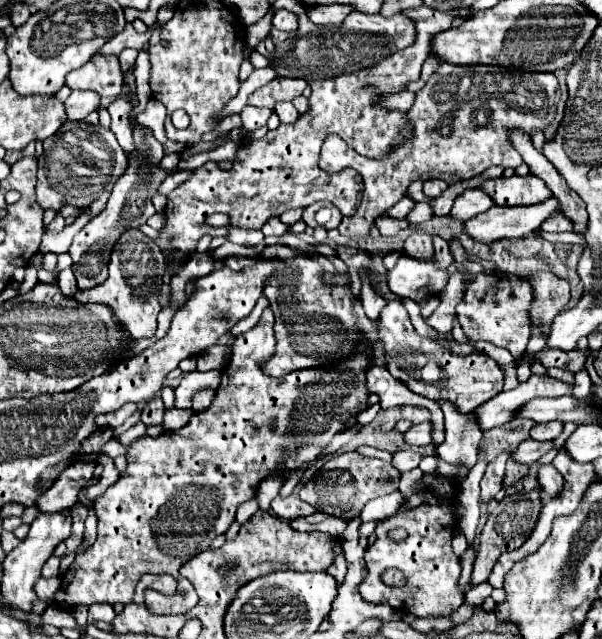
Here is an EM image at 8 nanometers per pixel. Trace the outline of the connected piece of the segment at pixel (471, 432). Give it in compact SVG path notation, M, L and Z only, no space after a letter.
M440 402L446 416L446 442L436 448L436 456L446 464L458 466L458 470L470 470L478 458L478 442L482 430L474 426L470 414L462 414L450 406L450 402Z

